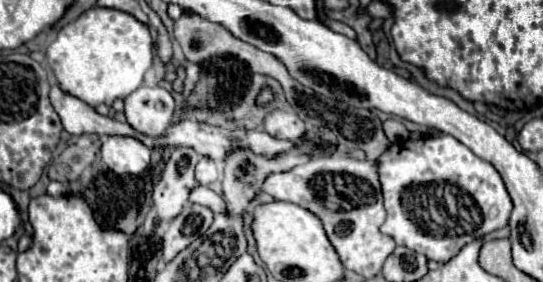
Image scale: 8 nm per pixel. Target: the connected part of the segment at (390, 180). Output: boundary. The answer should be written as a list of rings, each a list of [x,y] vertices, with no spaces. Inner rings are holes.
[[[442,133],[442,135],[422,137],[422,139],[418,139],[418,141],[408,139],[408,141],[402,141],[402,143],[394,143],[394,145],[390,145],[390,147],[386,149],[386,153],[382,153],[382,157],[378,159],[378,173],[380,173],[380,183],[382,183],[384,207],[386,207],[386,213],[388,213],[388,217],[386,217],[384,225],[382,225],[382,233],[390,235],[390,237],[396,241],[396,245],[404,245],[404,247],[408,247],[408,249],[412,249],[412,251],[416,251],[416,253],[426,255],[428,259],[434,259],[434,261],[438,261],[438,263],[446,263],[446,261],[450,261],[466,243],[470,243],[470,241],[474,241],[474,239],[480,239],[480,237],[484,237],[484,235],[488,235],[488,233],[492,233],[492,231],[504,229],[504,227],[508,225],[508,219],[510,219],[510,213],[512,213],[512,199],[510,199],[510,195],[508,195],[506,187],[504,187],[504,181],[502,181],[500,173],[498,173],[498,171],[494,169],[494,165],[490,165],[488,161],[476,157],[476,155],[474,155],[466,145],[462,145],[456,137],[450,137],[450,135],[444,135],[444,133]],[[434,183],[438,183],[438,191],[416,191],[416,187],[434,185]]]

